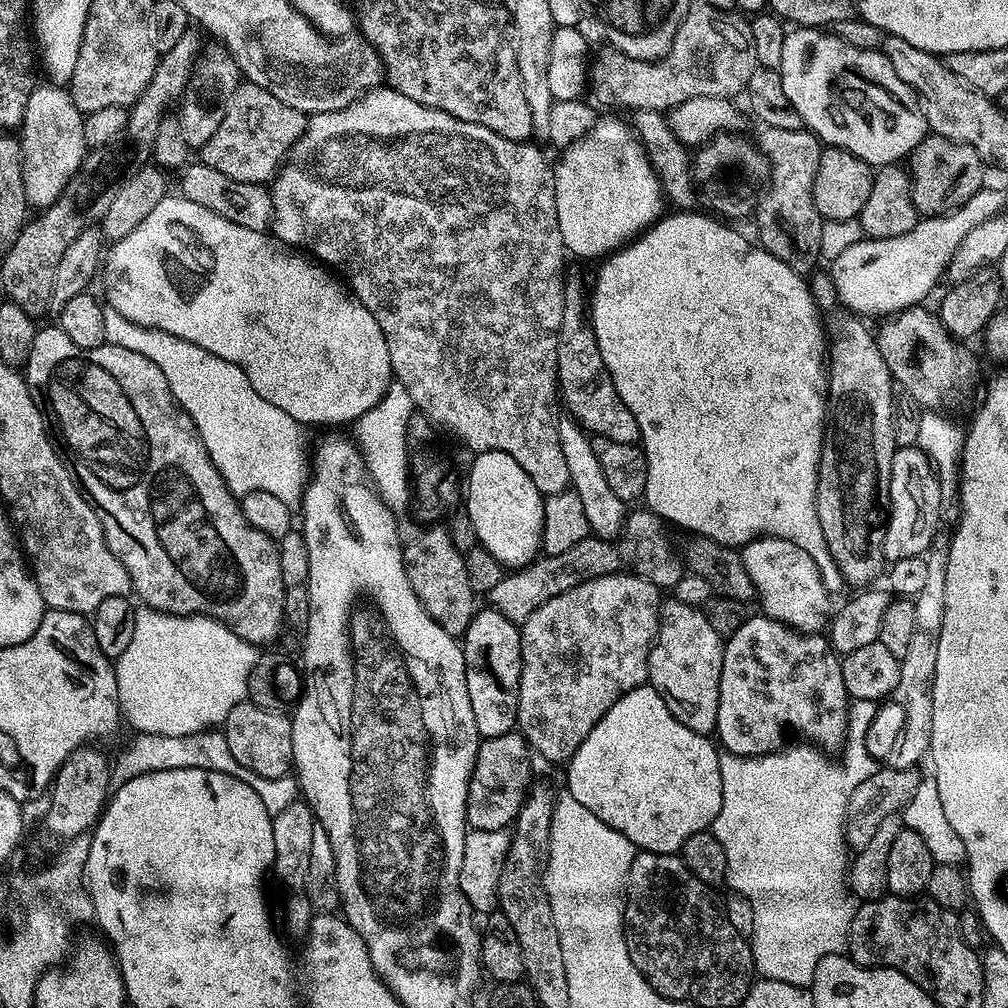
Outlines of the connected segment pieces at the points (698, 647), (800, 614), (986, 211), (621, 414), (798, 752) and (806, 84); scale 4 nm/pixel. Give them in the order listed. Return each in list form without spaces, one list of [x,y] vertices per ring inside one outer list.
[[[675,598],[661,603],[656,639],[648,653],[647,683],[666,702],[670,714],[695,732],[716,731],[724,645],[718,630],[710,626],[701,609],[686,606]]]
[[[761,536],[759,540],[751,540],[739,549],[746,572],[756,586],[758,604],[761,604],[763,615],[769,620],[777,620],[795,628],[797,632],[820,634],[829,627],[830,613],[834,603],[830,590],[822,582],[822,574],[818,574],[818,566],[814,566],[814,558],[802,550],[802,546],[794,546],[792,540],[783,540],[777,536]]]
[[[985,186],[953,212],[917,219],[914,230],[906,230],[906,234],[881,240],[862,238],[854,242],[854,246],[842,250],[842,254],[830,264],[839,303],[861,312],[856,314],[864,317],[878,316],[882,312],[895,314],[924,302],[940,276],[942,280],[947,273],[954,250],[958,250],[962,238],[966,238],[974,226],[982,226],[987,220],[1001,215],[1003,204],[1003,194],[996,188]]]
[[[572,271],[567,273],[564,281],[564,313],[556,351],[556,378],[562,404],[564,400],[565,406],[572,411],[569,412],[571,419],[585,432],[596,438],[623,444],[636,444],[639,441],[638,422],[634,414],[630,414],[626,402],[622,402],[606,370],[606,362],[602,362],[596,335],[586,315],[586,296],[580,290],[580,276]]]
[[[788,746],[783,750],[778,752],[771,752],[768,756],[733,756],[731,754],[721,755],[720,758],[720,769],[722,770],[722,810],[718,810],[718,818],[714,818],[714,822],[711,826],[711,832],[716,835],[718,842],[722,844],[722,848],[726,854],[726,876],[727,876],[727,887],[735,895],[744,896],[748,900],[748,904],[752,907],[752,917],[754,918],[754,930],[752,931],[750,937],[750,943],[752,946],[752,961],[756,964],[756,972],[759,973],[763,979],[766,980],[777,980],[782,982],[786,986],[791,986],[793,988],[808,988],[811,985],[812,979],[814,978],[814,970],[818,966],[818,962],[822,962],[822,958],[827,956],[835,956],[837,954],[843,953],[845,951],[848,942],[848,931],[852,925],[852,920],[856,917],[856,909],[858,907],[857,901],[854,899],[846,879],[846,856],[844,860],[844,852],[846,853],[846,845],[844,842],[844,819],[846,818],[846,810],[848,809],[848,793],[850,791],[849,785],[844,785],[847,782],[848,776],[839,768],[836,764],[827,764],[823,760],[825,757],[821,755],[819,751],[816,751],[810,746]]]
[[[796,26],[782,42],[782,62],[778,69],[786,98],[804,119],[804,127],[820,137],[825,145],[841,148],[873,166],[895,164],[911,157],[912,151],[929,135],[927,118],[919,107],[912,105],[914,93],[894,72],[894,67],[880,51],[858,50],[837,36],[819,28]]]

